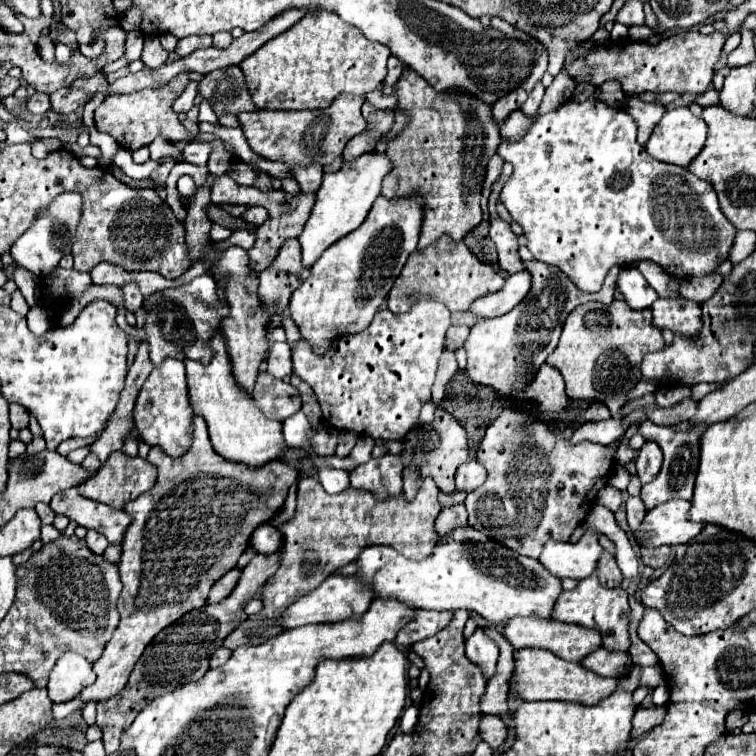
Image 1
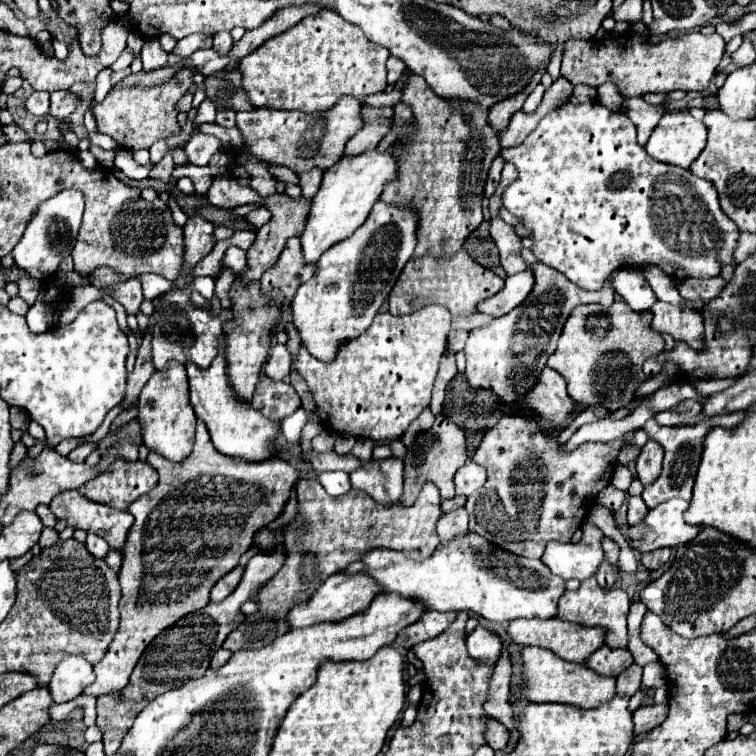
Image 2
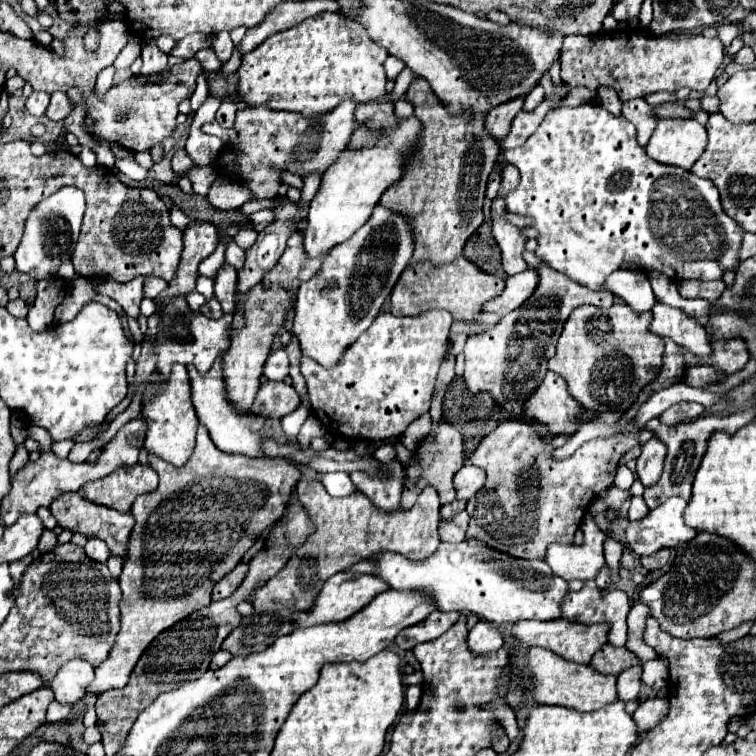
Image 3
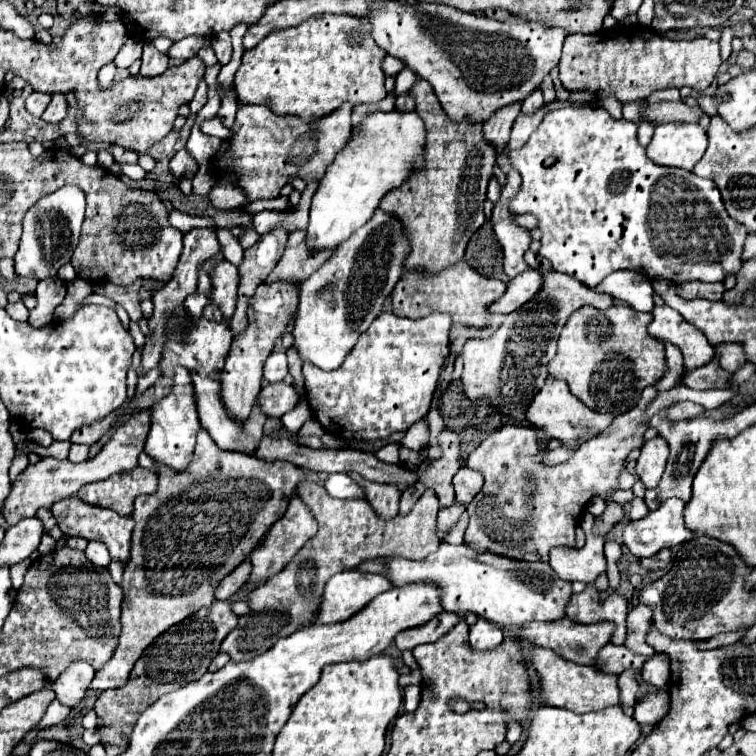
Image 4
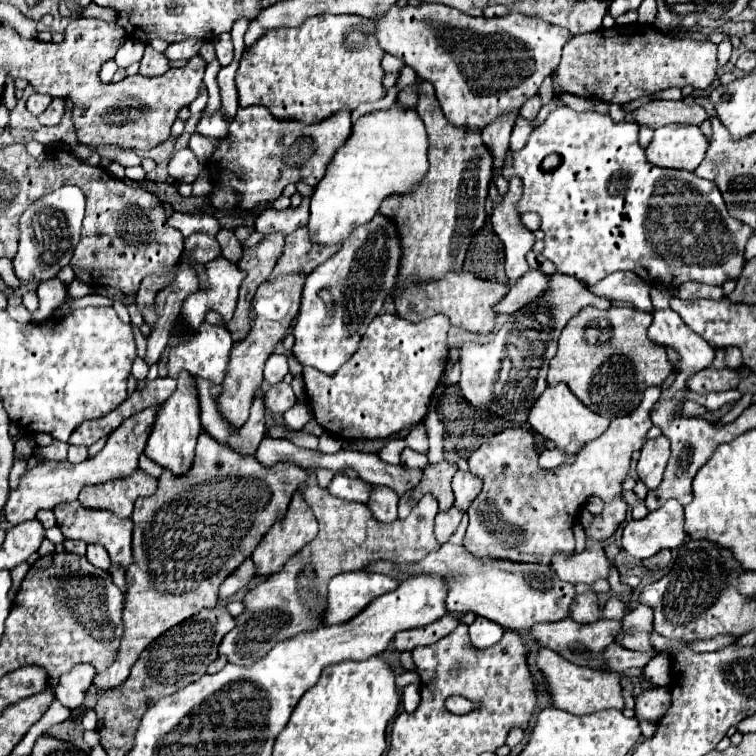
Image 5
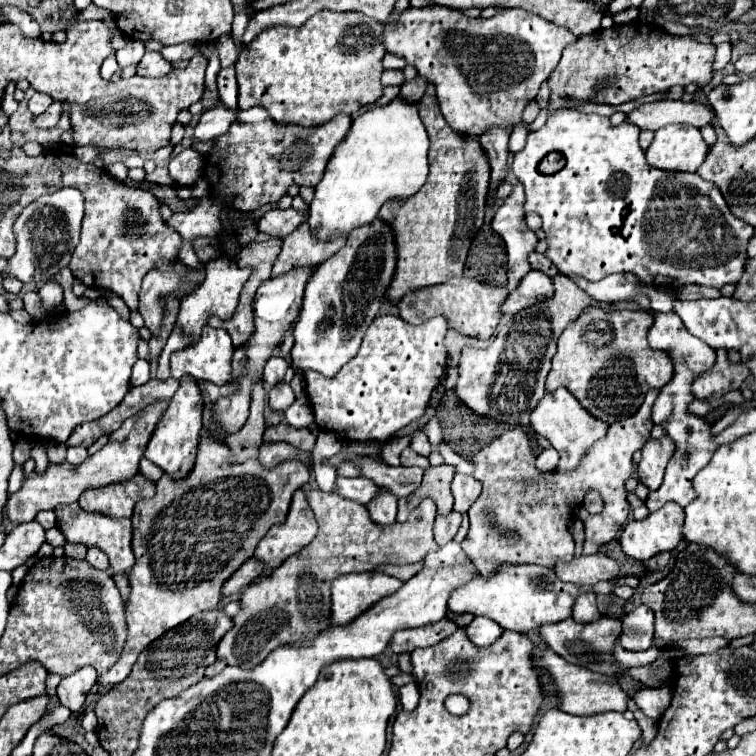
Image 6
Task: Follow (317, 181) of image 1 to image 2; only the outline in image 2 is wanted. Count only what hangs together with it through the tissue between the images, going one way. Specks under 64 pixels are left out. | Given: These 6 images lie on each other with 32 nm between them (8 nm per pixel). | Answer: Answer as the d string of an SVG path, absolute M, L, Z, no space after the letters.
M310 170L306 174L300 174L302 196L306 199L313 198L322 182L322 170Z

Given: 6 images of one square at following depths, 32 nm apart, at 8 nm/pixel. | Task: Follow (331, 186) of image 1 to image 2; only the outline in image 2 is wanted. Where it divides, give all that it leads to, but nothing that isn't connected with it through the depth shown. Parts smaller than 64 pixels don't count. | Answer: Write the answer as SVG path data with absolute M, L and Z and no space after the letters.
M390 148L366 150L358 156L342 154L342 158L324 172L320 190L312 198L308 222L300 236L306 262L316 262L330 246L334 246L334 242L342 242L344 238L354 234L354 230L358 230L370 216L370 210L380 198L384 184L390 182L396 174L398 166Z

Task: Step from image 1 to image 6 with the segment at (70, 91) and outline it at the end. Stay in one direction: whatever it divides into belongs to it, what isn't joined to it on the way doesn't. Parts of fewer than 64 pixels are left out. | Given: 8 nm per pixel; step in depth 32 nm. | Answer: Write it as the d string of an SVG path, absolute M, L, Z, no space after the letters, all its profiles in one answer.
M54 102L44 114L34 116L34 126L36 128L54 128L58 124L60 112L62 112L62 104L60 102Z

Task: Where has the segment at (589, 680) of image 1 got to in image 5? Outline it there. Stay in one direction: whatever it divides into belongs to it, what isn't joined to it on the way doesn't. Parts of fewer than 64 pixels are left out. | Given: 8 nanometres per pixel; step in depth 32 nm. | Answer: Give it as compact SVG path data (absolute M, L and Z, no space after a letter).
M542 648L538 652L538 668L544 672L554 706L560 710L566 710L570 714L590 714L598 710L624 710L624 696L622 696L622 686L620 686L620 676L616 672L596 672L586 666L576 666L568 660L564 660L560 654L554 654L550 648Z

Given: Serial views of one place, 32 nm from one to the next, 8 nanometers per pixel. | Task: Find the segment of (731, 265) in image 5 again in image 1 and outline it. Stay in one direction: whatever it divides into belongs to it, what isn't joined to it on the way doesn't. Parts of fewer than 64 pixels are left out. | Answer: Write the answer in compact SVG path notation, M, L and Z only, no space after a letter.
M590 98L586 102L568 100L560 108L540 116L534 122L532 130L528 130L528 134L522 140L512 142L512 144L502 142L500 148L498 148L498 154L506 162L510 162L514 166L514 174L506 182L506 186L504 186L502 194L500 194L500 200L506 206L506 210L512 214L512 218L524 228L524 232L526 232L524 236L528 238L528 250L534 254L536 260L552 264L558 270L562 270L584 292L598 292L602 288L602 282L604 282L604 278L606 278L606 274L608 274L608 270L612 266L624 268L624 266L634 266L640 260L650 260L650 262L658 264L666 274L670 274L674 278L686 278L686 276L708 276L708 274L714 274L718 264L728 260L730 248L732 248L734 238L736 238L736 228L722 214L712 184L706 182L706 180L700 180L698 176L694 176L686 168L680 168L680 166L674 166L674 164L664 164L664 162L658 162L658 160L650 158L650 154L644 150L644 146L640 146L636 142L636 122L622 108L610 108L598 98Z

